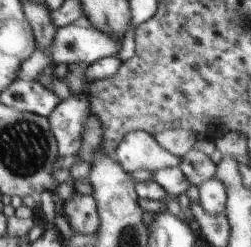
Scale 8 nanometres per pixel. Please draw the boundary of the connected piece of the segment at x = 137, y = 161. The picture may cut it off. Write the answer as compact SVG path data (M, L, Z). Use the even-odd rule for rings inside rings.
M130 131L121 139L115 150L115 158L128 174L141 169L159 171L180 164L181 158L165 151L154 136L146 131Z

